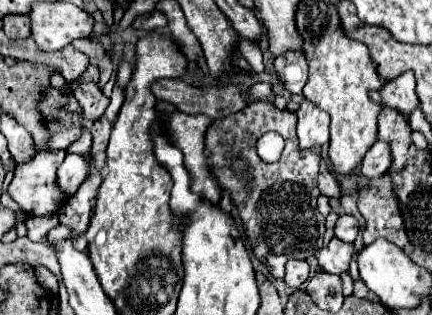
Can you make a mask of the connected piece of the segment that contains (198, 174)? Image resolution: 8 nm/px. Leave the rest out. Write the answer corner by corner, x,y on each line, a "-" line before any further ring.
174,112
168,116
166,134
184,154
184,164
192,174
192,190
200,192
204,198
212,202
218,202
220,188
210,172
210,164
204,152
204,132
208,126
210,118
204,114
188,116
184,112

